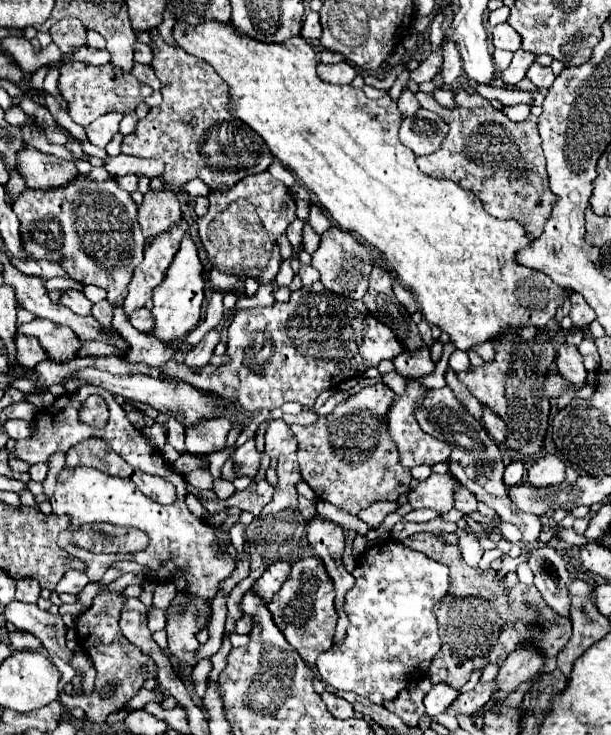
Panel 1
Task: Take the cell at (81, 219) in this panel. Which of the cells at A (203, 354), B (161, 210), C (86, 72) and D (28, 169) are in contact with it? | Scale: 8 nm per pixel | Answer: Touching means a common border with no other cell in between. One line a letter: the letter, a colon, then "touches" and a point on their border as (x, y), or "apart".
A: apart
B: touches (140, 224)
C: apart
D: touches (53, 186)

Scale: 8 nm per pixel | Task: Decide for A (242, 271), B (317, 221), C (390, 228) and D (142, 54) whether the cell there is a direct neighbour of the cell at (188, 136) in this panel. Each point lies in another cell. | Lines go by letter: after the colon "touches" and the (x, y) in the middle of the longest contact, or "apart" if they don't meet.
A: touches (238, 181)
B: apart
C: touches (227, 98)
D: touches (152, 54)

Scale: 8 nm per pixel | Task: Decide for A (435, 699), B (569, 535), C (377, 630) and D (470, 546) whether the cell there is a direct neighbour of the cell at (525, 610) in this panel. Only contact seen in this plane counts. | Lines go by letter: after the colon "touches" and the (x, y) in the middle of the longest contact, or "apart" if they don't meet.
A: touches (446, 682)
B: apart
C: touches (438, 601)
D: touches (463, 558)

